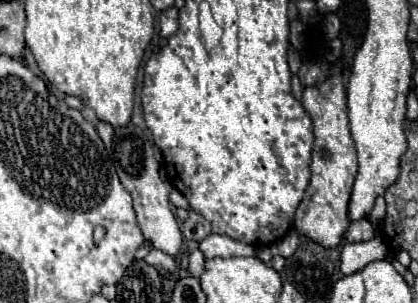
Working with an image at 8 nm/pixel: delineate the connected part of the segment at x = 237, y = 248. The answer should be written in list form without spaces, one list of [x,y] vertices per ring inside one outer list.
[[[209,235],[203,241],[199,241],[199,251],[207,257],[253,257],[255,247],[239,243],[225,235]]]

